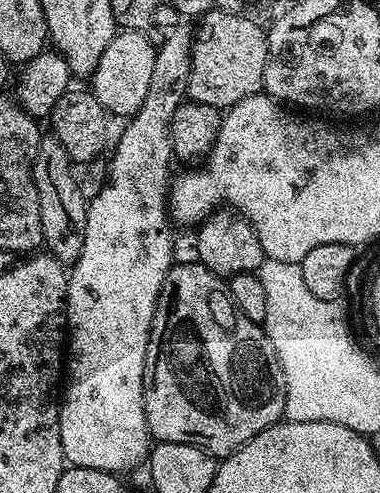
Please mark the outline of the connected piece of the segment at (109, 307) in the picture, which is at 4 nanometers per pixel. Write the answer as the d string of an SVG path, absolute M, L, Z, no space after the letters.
M177 25L165 38L161 45L156 46L155 67L151 71L151 83L147 87L147 96L143 99L143 107L134 113L132 117L124 122L125 130L121 133L121 138L117 141L117 146L113 149L113 158L109 161L109 178L105 181L105 186L98 191L88 202L87 211L87 231L83 239L83 251L78 255L76 261L72 262L68 270L69 286L67 287L67 300L65 302L65 319L67 322L67 380L63 385L63 396L60 398L61 414L59 415L59 439L63 443L66 462L70 466L91 467L99 471L125 475L128 469L133 469L136 465L146 464L151 448L151 438L147 427L147 415L143 407L143 395L145 394L145 360L147 359L147 347L149 346L149 332L153 326L153 316L155 307L159 299L159 291L163 287L163 279L167 279L169 270L175 264L173 258L173 233L169 230L171 218L167 208L167 198L171 184L171 172L169 164L174 164L173 144L169 134L169 124L175 115L175 111L180 107L182 101L187 97L187 79L191 77L191 51L193 50L194 30L185 25Z

